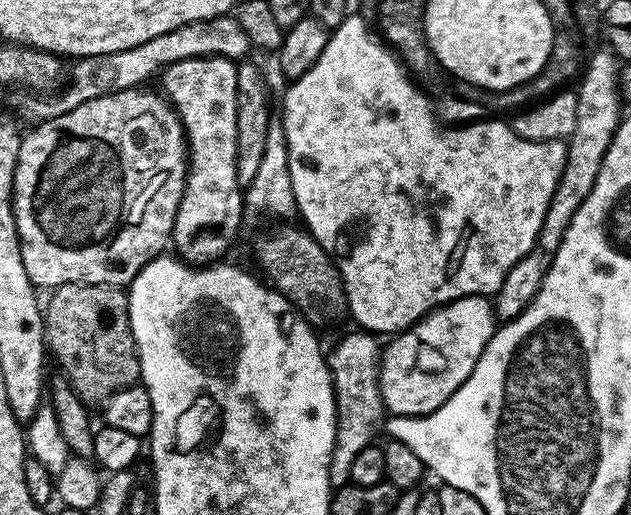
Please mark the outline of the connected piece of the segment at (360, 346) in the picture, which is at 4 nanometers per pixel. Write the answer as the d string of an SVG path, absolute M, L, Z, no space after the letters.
M372 333L349 334L337 346L337 366L341 369L335 378L337 396L337 443L333 449L333 463L329 469L329 479L334 488L350 485L351 463L363 448L367 448L376 438L377 425L381 417L386 417L385 401L381 399L381 385L377 383L382 343Z

